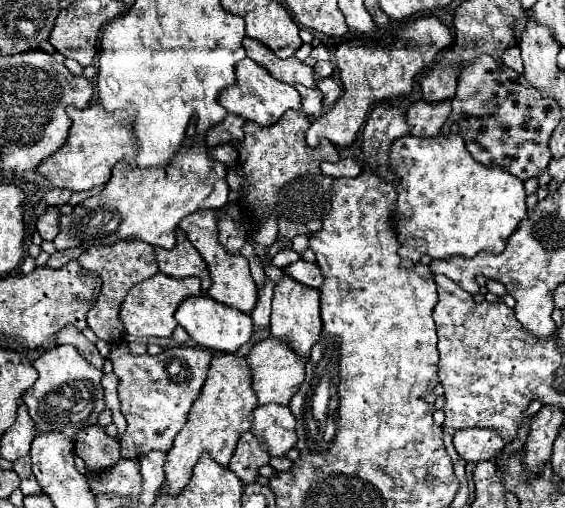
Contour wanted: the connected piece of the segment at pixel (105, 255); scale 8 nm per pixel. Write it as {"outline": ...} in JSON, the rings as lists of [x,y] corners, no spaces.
{"outline":[[[121,240],[111,246],[93,246],[79,256],[79,262],[83,268],[97,272],[99,278],[103,280],[103,288],[101,288],[97,304],[93,310],[87,312],[87,324],[97,334],[97,338],[101,338],[109,344],[119,344],[125,338],[125,330],[119,320],[121,302],[125,300],[129,288],[133,288],[135,284],[139,284],[145,278],[151,278],[153,274],[159,272],[157,260],[153,254],[153,246],[149,246],[141,240]]]}

